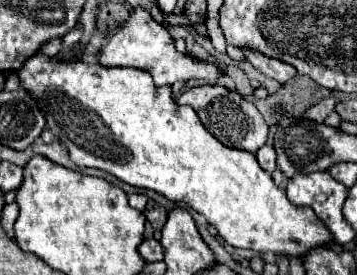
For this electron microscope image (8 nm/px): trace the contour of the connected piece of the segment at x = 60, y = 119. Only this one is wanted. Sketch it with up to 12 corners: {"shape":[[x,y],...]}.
{"shape":[[147,71],[17,73],[77,167],[201,213],[229,245],[333,245],[253,153]]}

